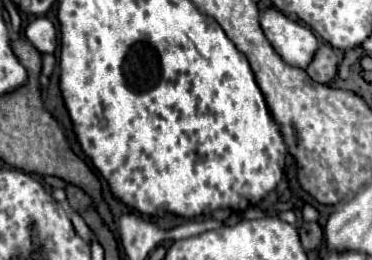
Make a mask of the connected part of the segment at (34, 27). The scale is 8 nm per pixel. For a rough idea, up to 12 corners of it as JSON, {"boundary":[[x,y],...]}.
{"boundary":[[47,17],[33,19],[25,37],[41,53],[53,53],[57,33]]}

